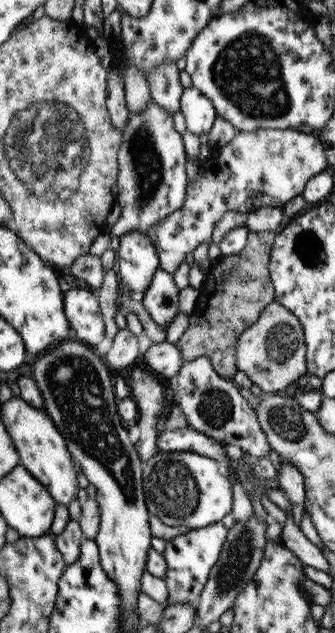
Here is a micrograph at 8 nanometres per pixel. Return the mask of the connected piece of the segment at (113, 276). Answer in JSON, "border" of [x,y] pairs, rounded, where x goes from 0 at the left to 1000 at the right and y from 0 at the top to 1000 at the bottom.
{"border":[[[337,422],[307,427],[307,430],[304,447],[287,463],[293,466],[293,485],[310,512],[310,532],[319,540],[334,540],[334,534],[352,523],[337,507],[337,499],[358,488],[349,477],[364,453],[352,442],[352,434],[337,428]]]}

